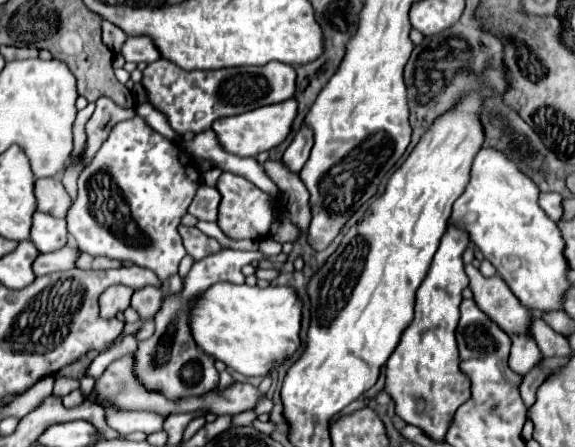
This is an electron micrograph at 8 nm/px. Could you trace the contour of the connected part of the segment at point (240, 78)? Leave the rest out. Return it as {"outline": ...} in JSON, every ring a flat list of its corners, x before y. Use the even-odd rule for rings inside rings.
{"outline":[[158,59,144,69,142,85,148,91,150,103,168,115,170,125,174,127,176,133,184,135,186,131,202,133,210,129,216,119,240,115,240,113,246,113,246,111,252,111,264,105,282,103,290,99,296,91,296,71,294,67,286,63,268,63,266,67,232,67,226,71,182,71,178,65,170,63,170,59]]}

